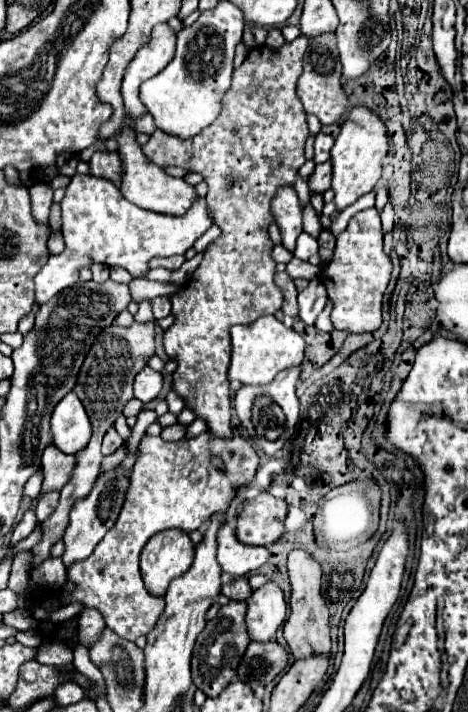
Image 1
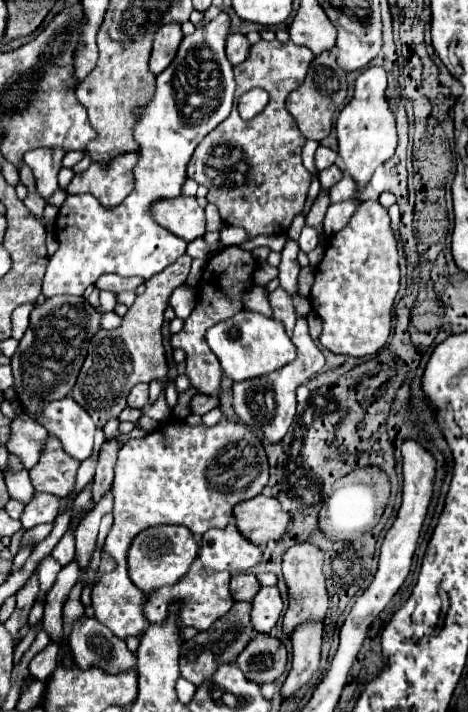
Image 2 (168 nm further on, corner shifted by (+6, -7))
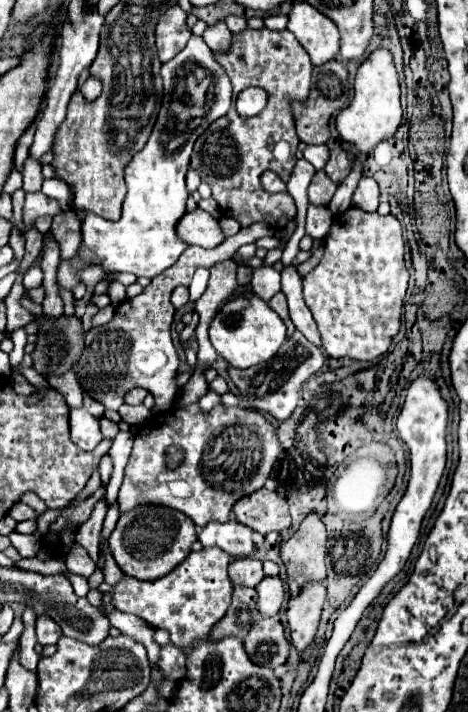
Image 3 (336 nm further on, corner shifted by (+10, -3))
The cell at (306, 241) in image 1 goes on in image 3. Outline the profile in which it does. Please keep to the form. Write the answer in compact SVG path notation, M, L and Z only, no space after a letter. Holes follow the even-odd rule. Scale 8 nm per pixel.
M308 204L308 216L306 216L306 236L312 240L322 240L332 224L332 214L328 206L312 206Z

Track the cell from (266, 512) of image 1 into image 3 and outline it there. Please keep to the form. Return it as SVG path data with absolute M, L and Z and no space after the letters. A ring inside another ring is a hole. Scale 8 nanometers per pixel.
M260 488L258 492L240 498L234 504L232 512L238 522L246 524L248 528L260 534L288 530L292 522L288 502L266 488Z

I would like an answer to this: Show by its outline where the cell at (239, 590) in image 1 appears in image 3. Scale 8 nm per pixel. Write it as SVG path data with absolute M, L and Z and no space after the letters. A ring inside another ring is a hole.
M242 558L242 560L234 560L228 568L230 580L234 586L258 586L258 582L264 578L262 572L262 562L260 560L252 560L252 558Z

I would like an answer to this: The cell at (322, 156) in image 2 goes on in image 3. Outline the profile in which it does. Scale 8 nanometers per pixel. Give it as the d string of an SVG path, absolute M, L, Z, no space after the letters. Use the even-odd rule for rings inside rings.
M326 144L308 146L308 148L304 150L304 158L306 158L316 170L322 170L322 168L324 168L324 164L328 162L328 156L330 156L330 152L328 152L328 146L326 146Z

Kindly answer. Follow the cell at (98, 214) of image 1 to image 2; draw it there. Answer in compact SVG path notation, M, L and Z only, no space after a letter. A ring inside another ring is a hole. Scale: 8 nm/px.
M220 12L208 26L196 28L194 34L184 36L172 64L162 74L158 74L154 100L142 110L142 116L134 130L134 138L140 146L138 150L140 158L134 166L136 186L132 194L126 196L126 200L112 210L104 208L92 194L76 194L66 198L56 218L56 236L58 236L60 248L50 258L44 284L42 284L42 294L46 298L56 294L82 296L90 284L94 284L102 274L108 274L108 272L118 276L140 276L148 280L154 274L162 272L166 266L174 264L186 252L186 242L182 242L182 238L176 238L174 234L164 230L160 224L156 224L156 220L150 216L150 208L158 200L176 198L182 194L182 184L188 178L186 166L192 158L192 152L196 150L200 140L208 132L212 132L212 128L216 128L222 120L230 116L236 82L232 74L232 64L228 62L224 54L228 32L230 32L230 16L226 12Z

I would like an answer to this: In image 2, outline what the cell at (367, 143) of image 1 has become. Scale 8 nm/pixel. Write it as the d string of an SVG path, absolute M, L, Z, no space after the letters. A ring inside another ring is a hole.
M382 66L366 68L356 80L356 92L350 104L344 106L336 120L336 134L340 146L340 168L346 176L352 176L358 184L370 182L376 166L384 164L398 146L396 134L396 118L386 100L388 76Z

